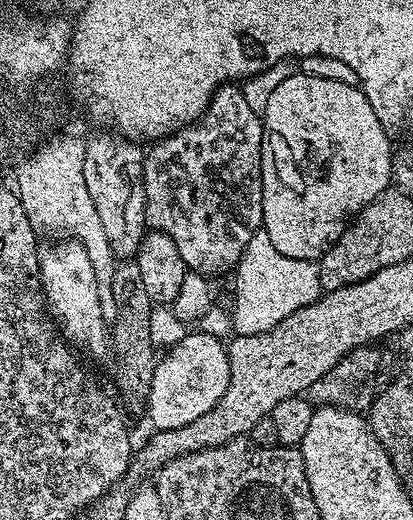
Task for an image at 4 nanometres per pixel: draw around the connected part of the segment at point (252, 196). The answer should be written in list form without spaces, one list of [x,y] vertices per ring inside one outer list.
[[[236,83],[224,84],[214,92],[209,99],[205,113],[195,121],[188,124],[186,128],[181,128],[170,136],[164,136],[162,140],[156,141],[152,145],[153,149],[145,152],[145,169],[143,170],[143,182],[145,183],[145,222],[152,231],[167,234],[171,242],[175,242],[175,247],[179,249],[179,258],[183,258],[186,269],[191,272],[199,272],[206,278],[214,278],[220,272],[236,269],[239,258],[251,242],[251,238],[262,227],[263,218],[263,190],[261,189],[261,143],[265,137],[265,125],[262,117],[252,111],[247,106],[247,101],[241,93],[240,87]]]

